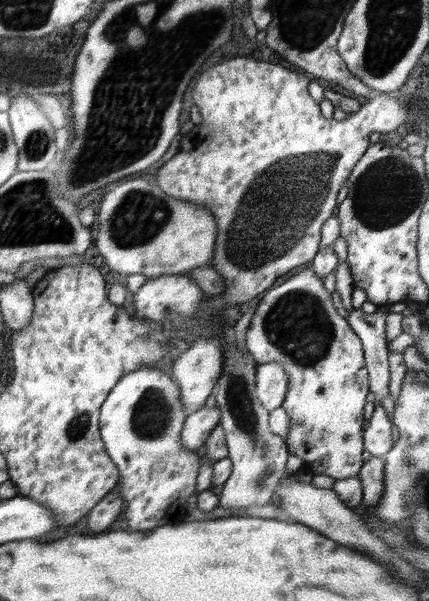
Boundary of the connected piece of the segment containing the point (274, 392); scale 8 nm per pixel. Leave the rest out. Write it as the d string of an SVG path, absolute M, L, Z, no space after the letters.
M276 362L257 365L255 387L258 401L269 412L282 407L288 390L288 375Z

